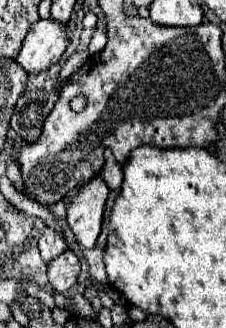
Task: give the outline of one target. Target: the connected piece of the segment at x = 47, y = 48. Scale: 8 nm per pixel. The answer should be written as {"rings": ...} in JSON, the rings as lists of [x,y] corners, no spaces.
{"rings":[[[38,20],[30,26],[22,50],[18,54],[18,64],[24,66],[28,74],[50,68],[60,60],[68,46],[68,24],[48,20]]]}

